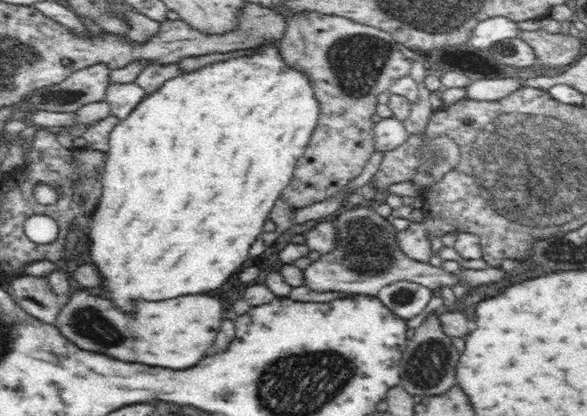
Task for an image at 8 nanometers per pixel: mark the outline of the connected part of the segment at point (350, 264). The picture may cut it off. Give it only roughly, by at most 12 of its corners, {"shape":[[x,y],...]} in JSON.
{"shape":[[374,209],[338,217],[337,245],[303,270],[321,293],[377,295],[507,279],[500,267],[442,267],[407,257]]}

